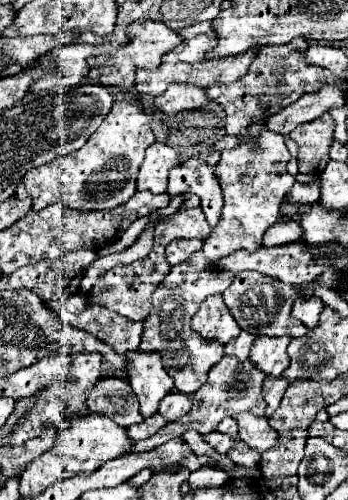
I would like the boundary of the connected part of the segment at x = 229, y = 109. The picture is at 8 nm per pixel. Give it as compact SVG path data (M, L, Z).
M302 37L294 38L284 46L264 46L252 66L248 68L246 76L230 86L212 84L206 88L206 96L210 102L216 102L226 112L226 134L240 134L246 130L250 122L266 120L268 116L280 112L280 106L296 102L306 92L316 92L324 82L332 84L332 78L326 80L324 70L306 64L305 53L309 44Z

